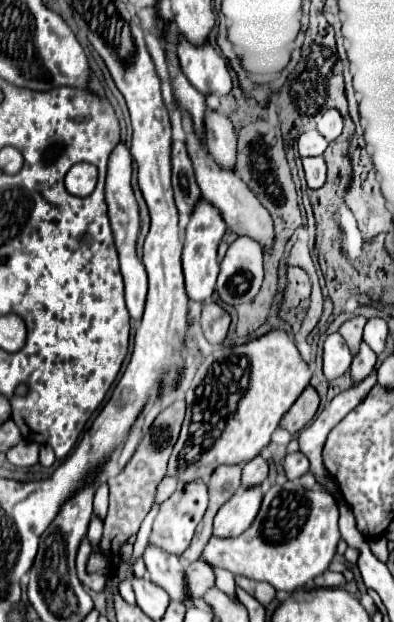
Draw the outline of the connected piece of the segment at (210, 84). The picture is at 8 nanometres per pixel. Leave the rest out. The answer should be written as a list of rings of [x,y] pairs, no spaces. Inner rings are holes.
[[[179,34],[177,56],[183,74],[203,96],[225,96],[231,92],[233,82],[227,70],[227,62],[215,52],[213,46],[205,44],[201,48],[195,48]]]

